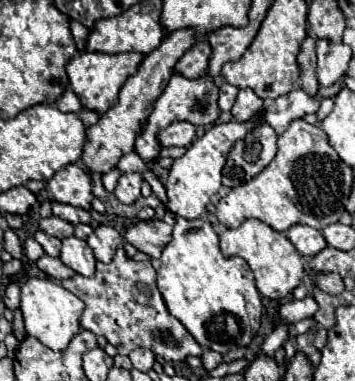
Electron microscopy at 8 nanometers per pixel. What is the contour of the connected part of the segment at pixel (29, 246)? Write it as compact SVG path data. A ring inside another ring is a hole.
M28 238L26 242L24 242L24 252L26 252L26 256L32 260L32 262L36 262L36 260L40 260L42 256L46 256L46 252L44 252L44 248L34 240L34 238Z

